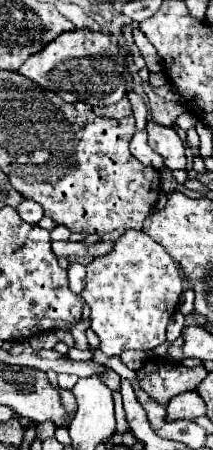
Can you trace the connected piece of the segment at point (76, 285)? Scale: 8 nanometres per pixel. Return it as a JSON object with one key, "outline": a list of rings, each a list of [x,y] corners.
{"outline":[[[72,263],[68,267],[68,279],[70,279],[70,289],[74,293],[80,293],[84,289],[84,277],[86,277],[86,267],[80,263]]]}

